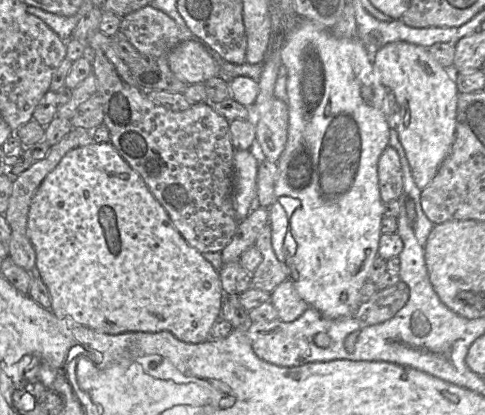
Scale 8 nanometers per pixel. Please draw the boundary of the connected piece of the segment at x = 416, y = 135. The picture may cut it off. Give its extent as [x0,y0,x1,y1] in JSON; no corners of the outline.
[371,41,458,190]

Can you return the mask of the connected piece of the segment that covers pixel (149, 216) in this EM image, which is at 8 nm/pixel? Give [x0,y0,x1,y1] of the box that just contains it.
[27,142,226,343]

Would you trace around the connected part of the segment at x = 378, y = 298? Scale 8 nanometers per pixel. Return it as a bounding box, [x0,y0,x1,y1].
[355,280,409,326]

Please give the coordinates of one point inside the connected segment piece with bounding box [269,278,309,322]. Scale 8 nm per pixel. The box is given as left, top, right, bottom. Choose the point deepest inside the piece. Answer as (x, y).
(289, 305)

